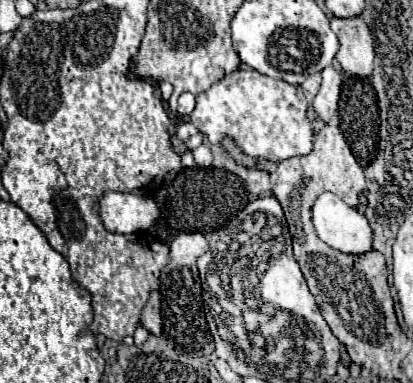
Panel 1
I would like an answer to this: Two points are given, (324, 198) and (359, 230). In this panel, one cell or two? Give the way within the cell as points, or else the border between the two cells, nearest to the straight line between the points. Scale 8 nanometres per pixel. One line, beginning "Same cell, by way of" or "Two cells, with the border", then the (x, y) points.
Same cell, by way of (338, 219)

